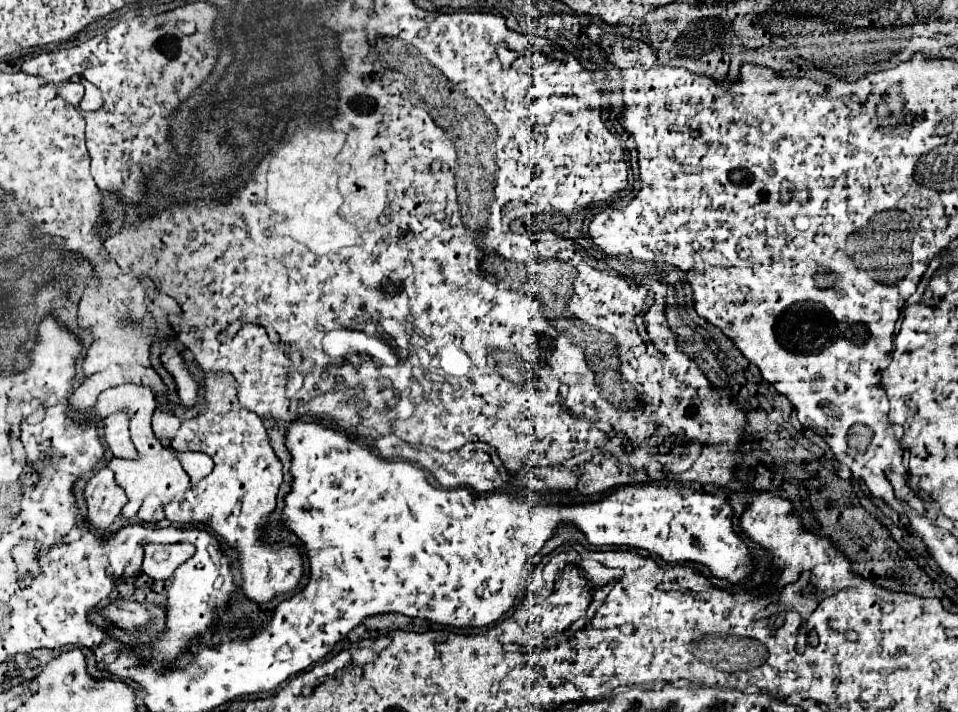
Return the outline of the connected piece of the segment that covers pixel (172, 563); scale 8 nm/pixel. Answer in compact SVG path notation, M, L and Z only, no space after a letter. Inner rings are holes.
M145 544L143 550L145 550L145 554L143 554L141 572L153 580L169 580L173 576L175 568L179 568L183 562L187 562L195 554L193 544Z

